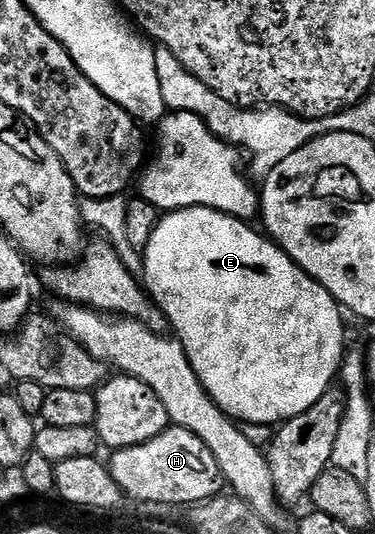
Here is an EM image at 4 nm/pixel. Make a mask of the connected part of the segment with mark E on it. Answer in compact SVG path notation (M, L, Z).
M196 205L193 209L173 209L165 212L160 222L154 227L154 235L150 235L150 243L142 250L142 257L144 257L142 281L152 300L156 302L156 306L168 317L171 332L182 343L202 387L212 396L214 404L237 422L249 421L252 425L273 424L272 426L275 426L277 423L290 420L294 415L302 415L306 407L318 403L318 399L322 399L324 392L333 388L341 372L346 350L345 314L341 306L336 304L336 298L330 295L326 287L322 287L319 281L315 281L309 273L298 268L275 241L269 239L263 232L255 233L248 225L251 224L247 220L232 217L228 213L220 213L217 209L206 209L203 205Z

